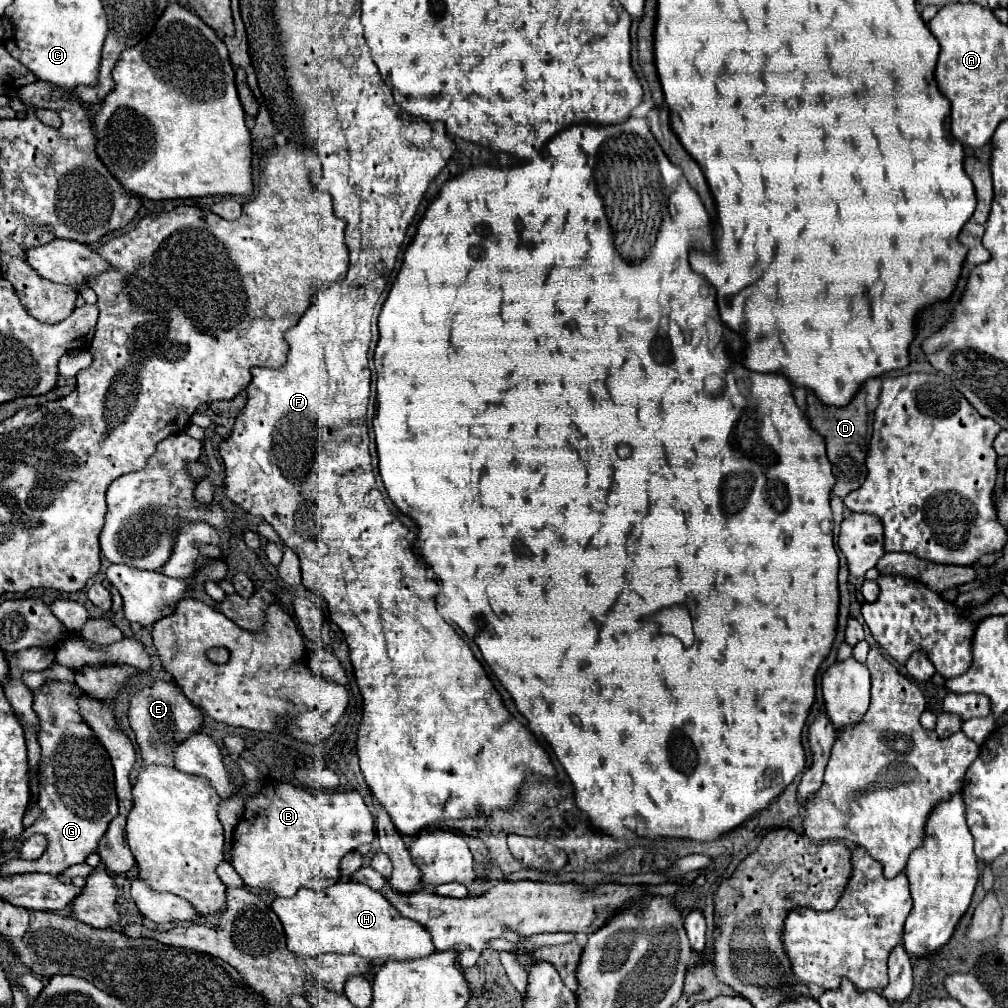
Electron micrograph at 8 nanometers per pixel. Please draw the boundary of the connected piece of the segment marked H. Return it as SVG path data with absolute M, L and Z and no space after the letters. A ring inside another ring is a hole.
M338 882L324 890L300 888L292 898L276 898L272 910L284 926L288 948L300 958L316 958L334 952L356 954L366 960L384 956L394 960L416 960L434 952L428 930L400 916L378 890L366 884Z

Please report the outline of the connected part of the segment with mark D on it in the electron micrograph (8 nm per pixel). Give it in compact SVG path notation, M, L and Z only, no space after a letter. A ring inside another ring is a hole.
M860 388L856 392L856 398L846 404L844 408L826 406L818 400L818 396L808 390L808 418L816 432L820 432L826 440L826 452L828 460L832 464L832 472L836 476L836 484L832 488L834 496L848 496L852 490L860 488L860 484L866 480L866 428L868 428L868 408L866 408L866 388Z

